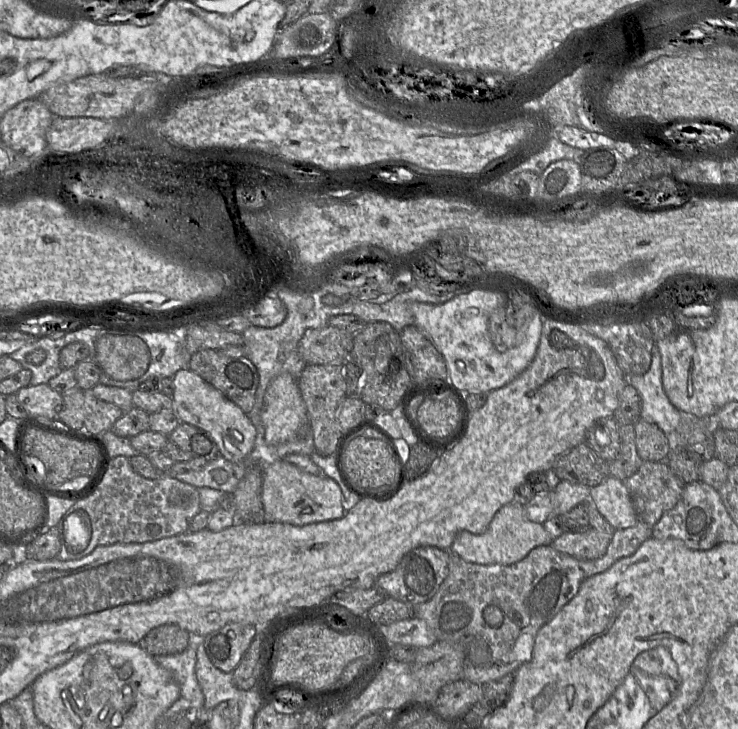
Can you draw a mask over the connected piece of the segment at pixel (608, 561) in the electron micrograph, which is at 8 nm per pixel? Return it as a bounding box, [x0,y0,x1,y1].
[413,520,652,685]

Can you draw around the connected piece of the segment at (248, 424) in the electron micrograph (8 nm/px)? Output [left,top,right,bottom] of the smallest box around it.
[172,367,257,462]

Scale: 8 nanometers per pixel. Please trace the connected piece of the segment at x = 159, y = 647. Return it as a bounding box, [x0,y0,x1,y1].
[139,624,192,656]

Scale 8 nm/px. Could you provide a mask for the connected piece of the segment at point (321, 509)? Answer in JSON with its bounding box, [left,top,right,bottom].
[262,460,345,526]

